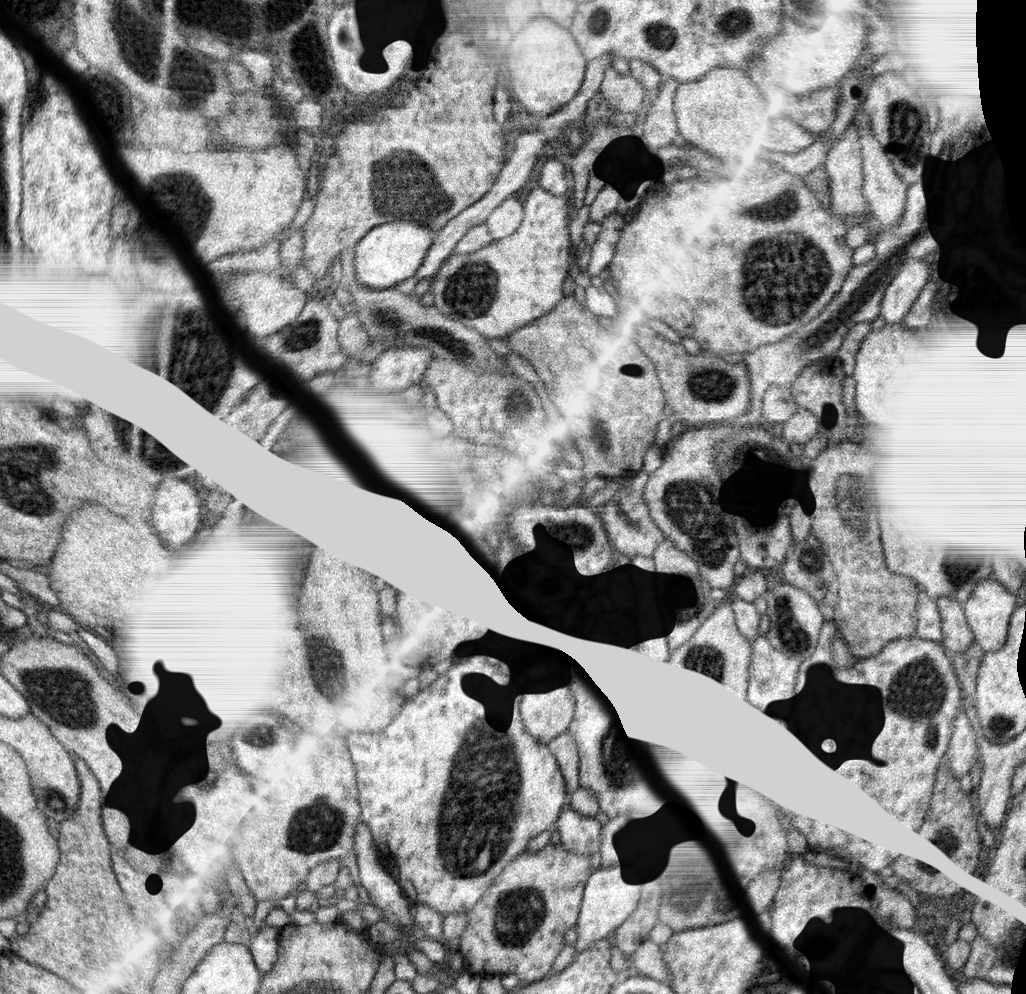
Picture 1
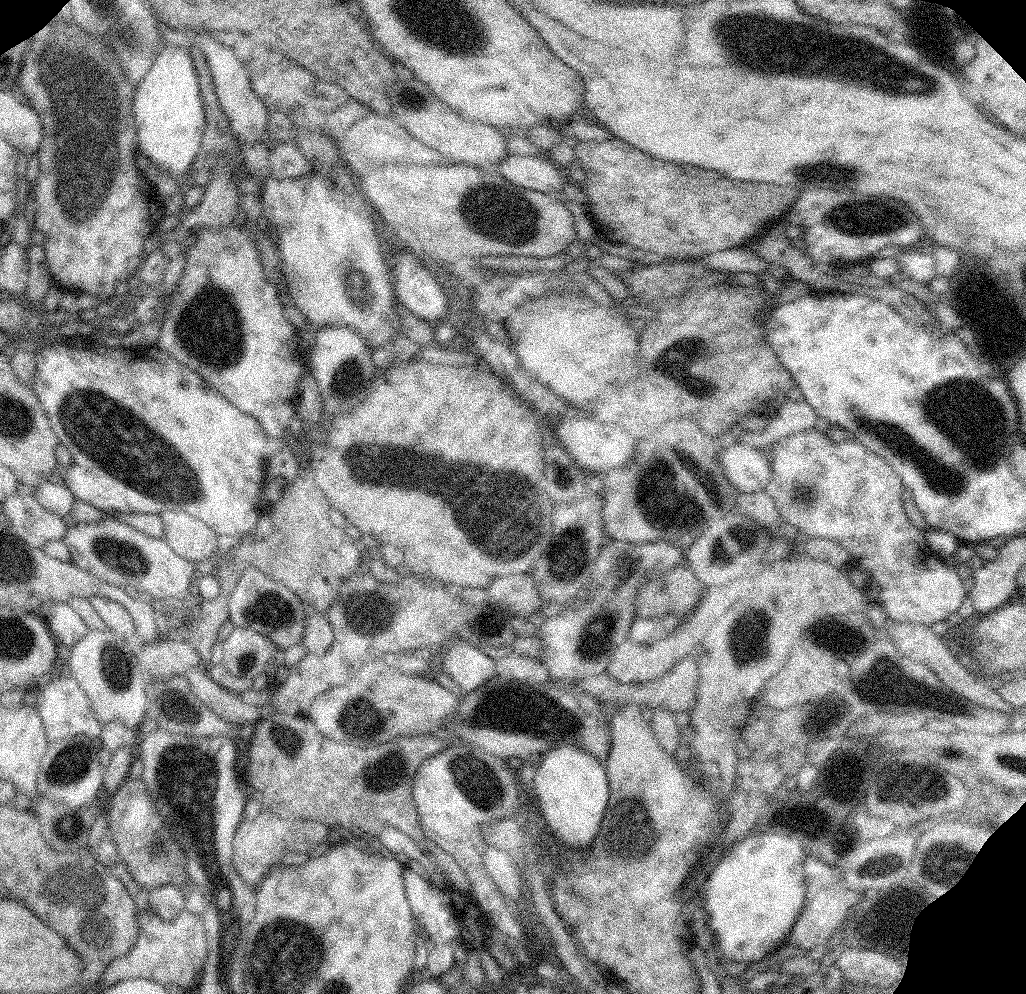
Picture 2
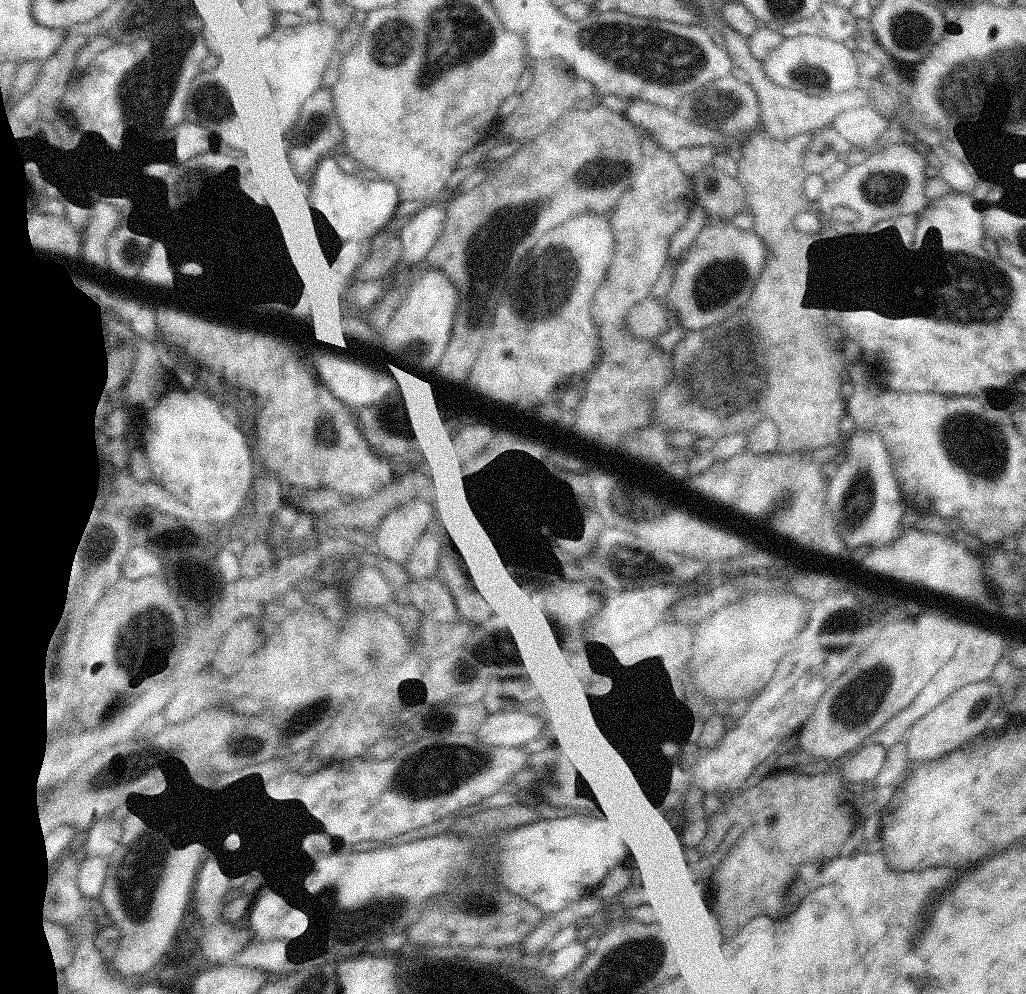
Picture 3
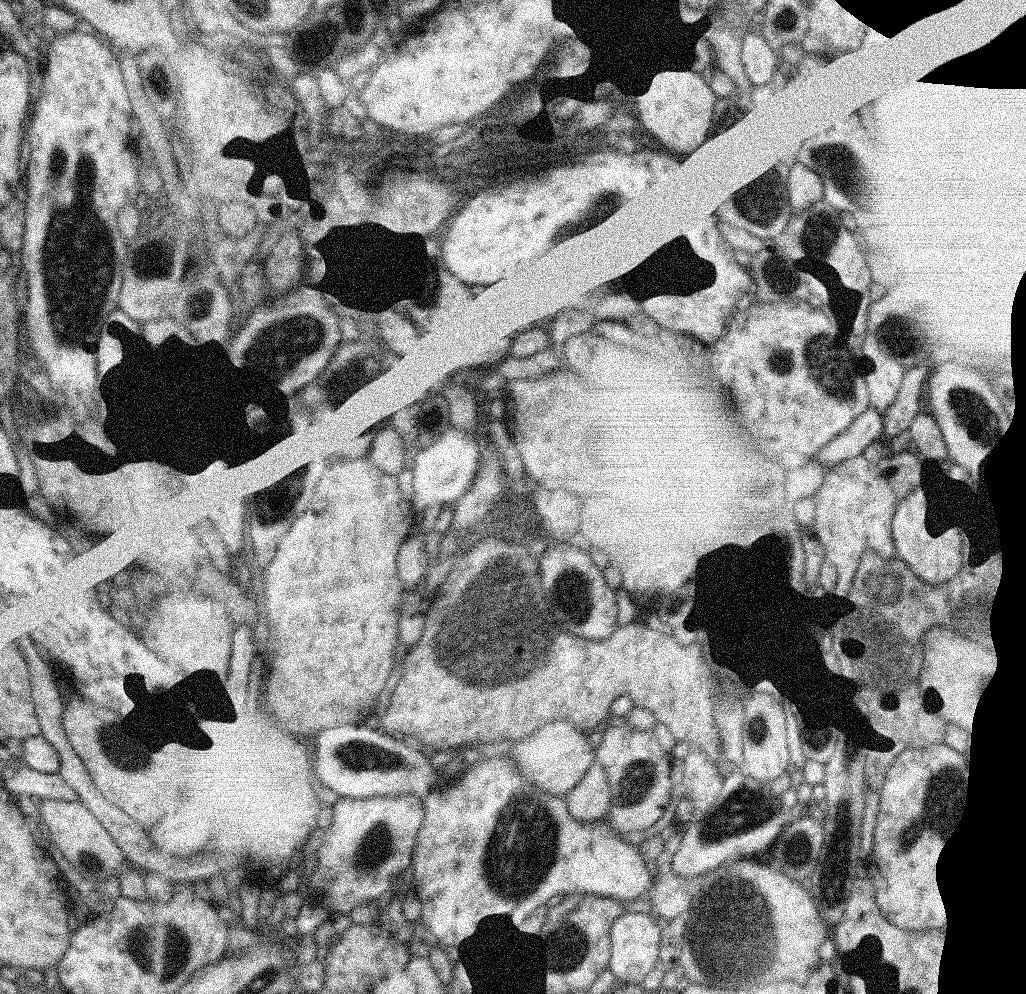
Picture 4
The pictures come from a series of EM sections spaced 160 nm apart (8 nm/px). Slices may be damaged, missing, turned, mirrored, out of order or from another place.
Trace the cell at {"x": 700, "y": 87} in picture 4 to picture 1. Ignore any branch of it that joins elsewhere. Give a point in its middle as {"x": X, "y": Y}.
{"x": 546, "y": 70}

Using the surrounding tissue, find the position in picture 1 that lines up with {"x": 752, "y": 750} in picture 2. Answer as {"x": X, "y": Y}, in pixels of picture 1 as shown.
{"x": 272, "y": 133}

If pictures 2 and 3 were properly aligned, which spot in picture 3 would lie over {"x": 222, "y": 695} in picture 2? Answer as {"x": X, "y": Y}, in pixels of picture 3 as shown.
{"x": 706, "y": 149}

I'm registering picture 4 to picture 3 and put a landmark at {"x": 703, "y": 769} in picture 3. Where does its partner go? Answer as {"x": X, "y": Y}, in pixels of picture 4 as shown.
{"x": 25, "y": 555}

